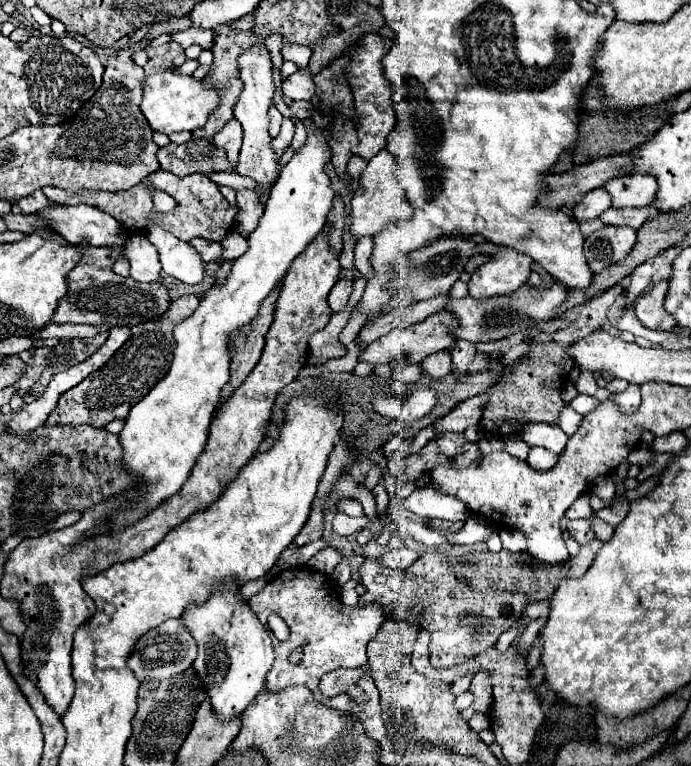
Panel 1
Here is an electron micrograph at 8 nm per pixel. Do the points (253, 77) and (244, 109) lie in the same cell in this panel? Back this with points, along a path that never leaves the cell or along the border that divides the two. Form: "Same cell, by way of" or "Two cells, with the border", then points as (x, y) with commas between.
Same cell, by way of (257, 94)

